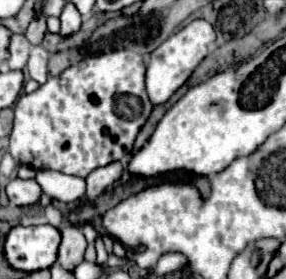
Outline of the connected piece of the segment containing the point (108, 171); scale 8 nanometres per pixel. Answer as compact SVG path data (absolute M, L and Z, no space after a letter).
M113 161L113 163L105 165L105 167L93 169L93 171L87 175L87 193L85 193L85 197L87 197L89 201L97 199L113 181L117 181L117 179L121 177L123 169L125 169L125 167L123 167L119 161Z

